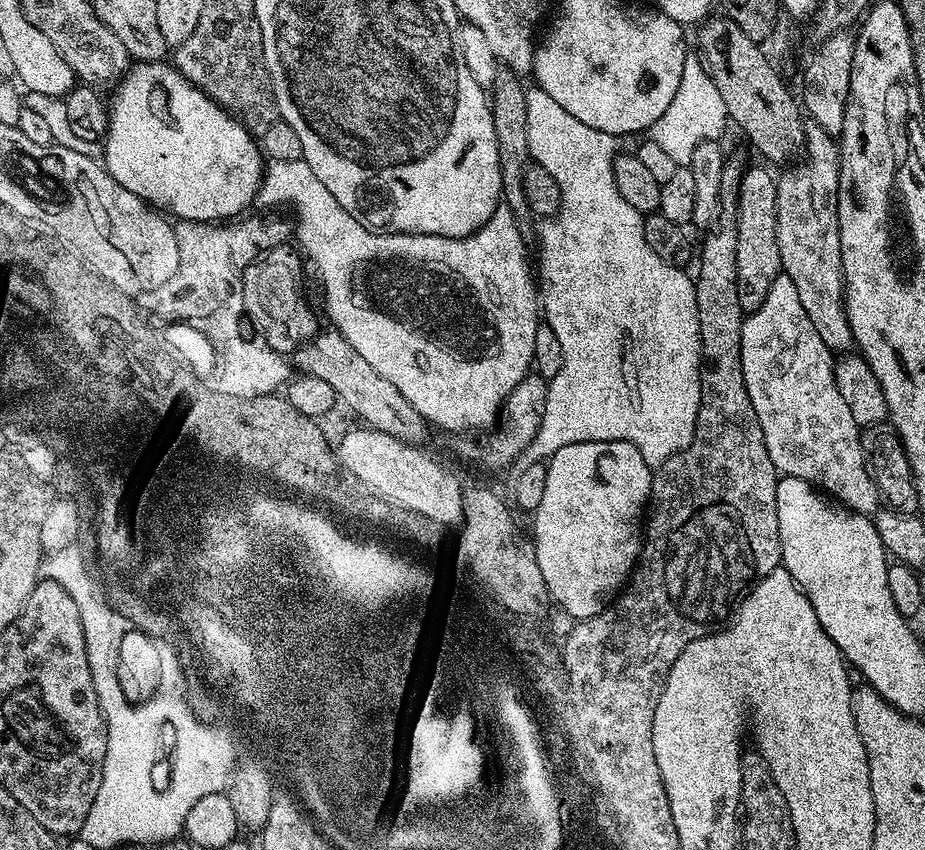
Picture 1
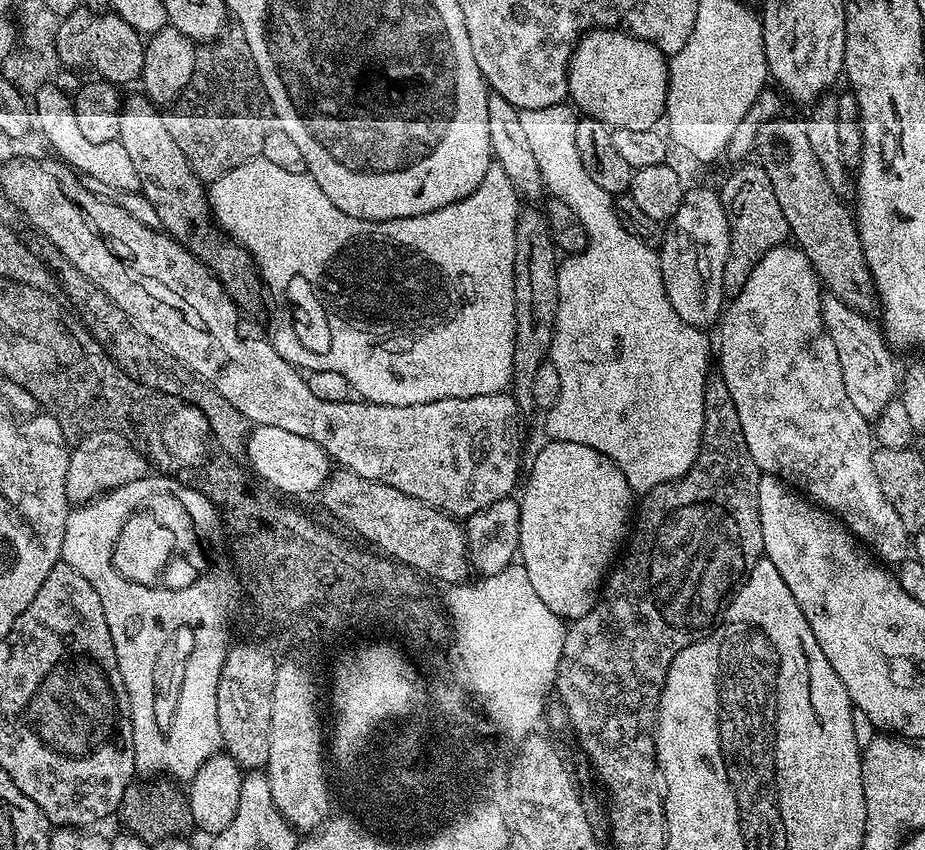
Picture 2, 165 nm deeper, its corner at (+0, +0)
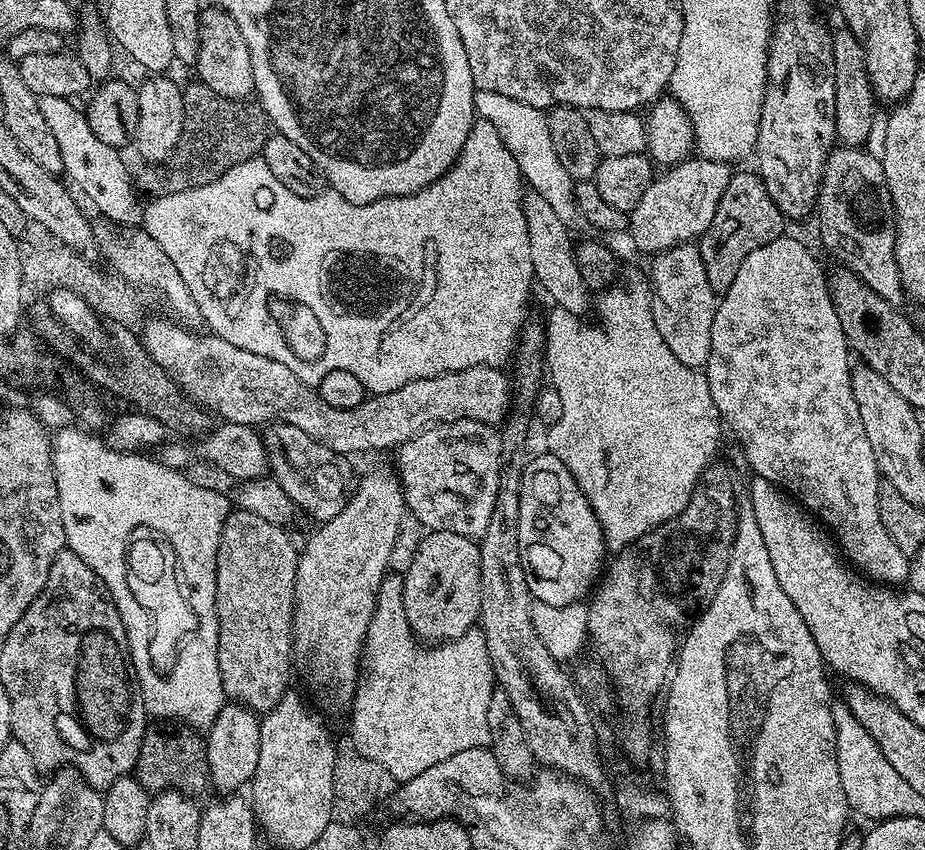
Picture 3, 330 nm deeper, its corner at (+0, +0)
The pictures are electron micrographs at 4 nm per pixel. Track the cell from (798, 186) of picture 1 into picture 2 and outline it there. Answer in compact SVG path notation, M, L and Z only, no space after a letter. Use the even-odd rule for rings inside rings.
M828 294L821 299L822 322L838 350L838 362L842 366L842 382L846 386L846 398L869 422L886 410L886 406L898 392L898 364L893 349L884 338L883 331L875 323L871 324L865 313L846 306L837 296Z

